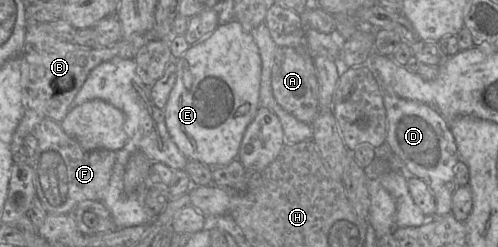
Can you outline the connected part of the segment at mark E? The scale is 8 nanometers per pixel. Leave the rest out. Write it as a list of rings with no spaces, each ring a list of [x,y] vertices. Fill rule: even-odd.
[[[239,21],[220,24],[202,44],[192,44],[183,56],[177,59],[177,78],[171,90],[164,117],[167,130],[183,155],[209,168],[225,167],[238,159],[240,145],[247,126],[256,116],[260,105],[260,81],[262,62],[258,46],[251,33],[246,32]],[[249,104],[247,113],[237,115],[237,109]]]

